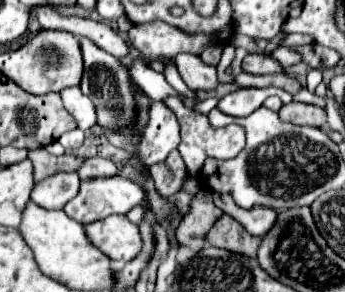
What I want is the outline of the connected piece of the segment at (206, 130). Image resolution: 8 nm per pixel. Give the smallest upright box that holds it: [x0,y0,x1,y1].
[166,98,246,176]

